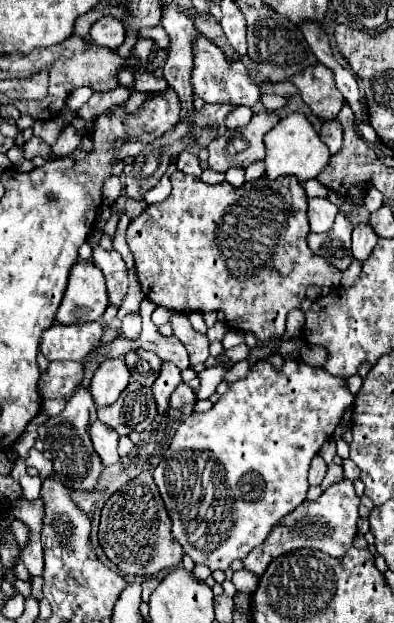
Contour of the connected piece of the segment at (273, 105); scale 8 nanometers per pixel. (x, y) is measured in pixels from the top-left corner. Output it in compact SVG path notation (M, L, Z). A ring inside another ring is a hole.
M262 95L260 99L268 111L280 111L286 107L286 99L280 95Z

